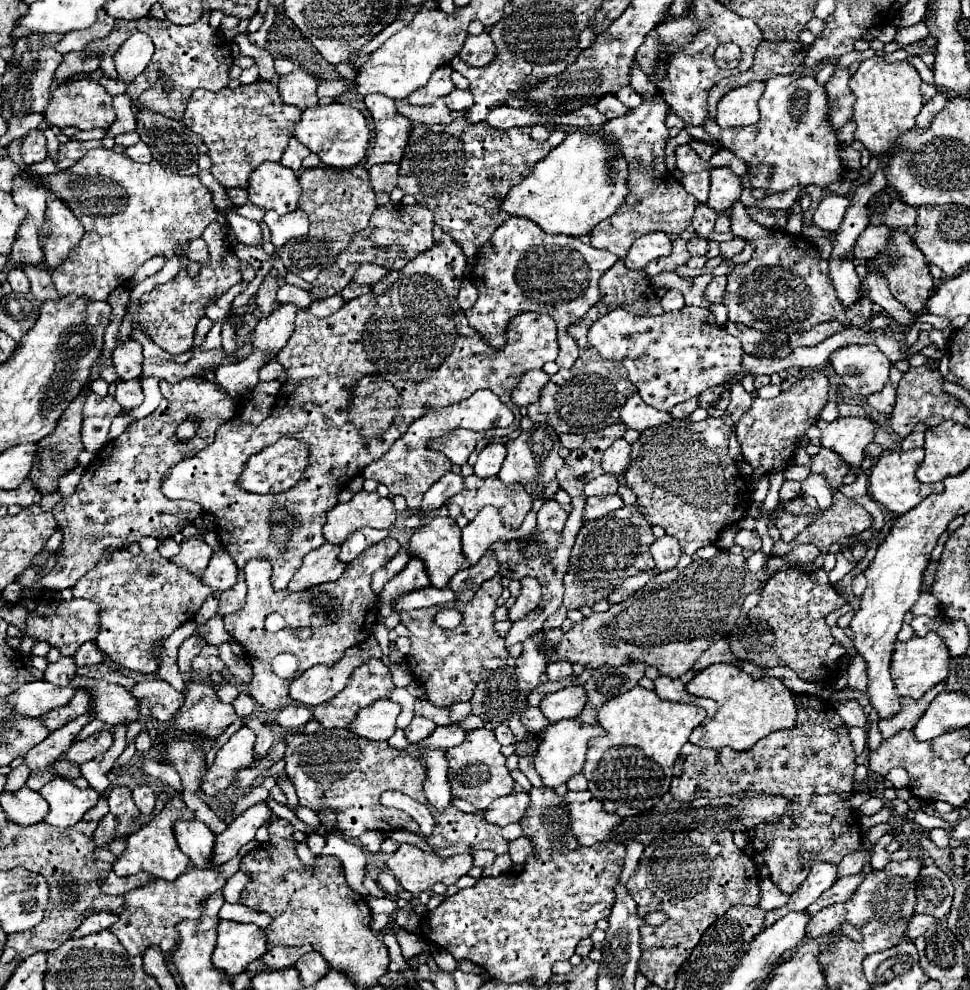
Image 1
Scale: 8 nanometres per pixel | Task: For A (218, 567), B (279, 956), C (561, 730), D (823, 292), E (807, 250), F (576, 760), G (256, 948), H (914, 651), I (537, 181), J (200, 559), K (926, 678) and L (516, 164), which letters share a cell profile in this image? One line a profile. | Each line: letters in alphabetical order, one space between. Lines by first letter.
A
B
C F
D E
G
H K
I
J
L

